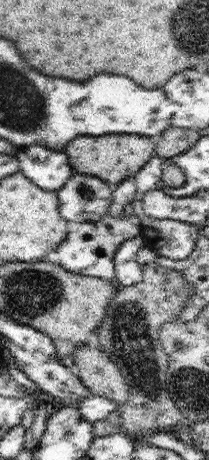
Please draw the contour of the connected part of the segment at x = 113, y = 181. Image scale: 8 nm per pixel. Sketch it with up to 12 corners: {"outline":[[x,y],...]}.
{"outline":[[78,136],[64,151],[73,173],[113,187],[155,154],[151,137]]}

